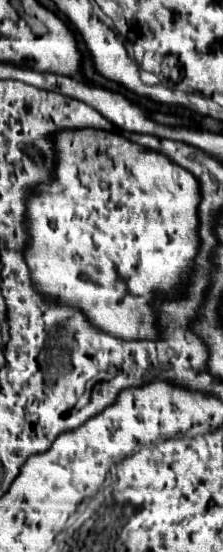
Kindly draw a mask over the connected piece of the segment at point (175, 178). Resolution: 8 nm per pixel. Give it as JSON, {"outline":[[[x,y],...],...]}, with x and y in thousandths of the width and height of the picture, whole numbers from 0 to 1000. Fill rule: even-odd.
{"outline":[[[444,236],[274,239],[274,243],[247,246],[247,261],[256,261],[256,279],[265,279],[265,301],[256,301],[229,330],[175,337],[166,355],[148,355],[121,366],[121,413],[130,413],[130,424],[139,424],[139,435],[130,435],[121,449],[112,449],[112,471],[121,471],[130,486],[139,486],[139,504],[157,511],[157,522],[175,529],[193,529],[220,543],[363,558],[435,594],[453,594],[453,598],[471,598],[471,601],[489,601],[507,609],[587,612],[587,616],[650,616],[650,612],[677,616],[677,612],[695,612],[695,572],[686,572],[686,562],[668,554],[686,533],[704,525],[722,525],[722,529],[803,529],[839,511],[848,489],[865,482],[865,467],[888,458],[892,428],[883,428],[883,409],[892,409],[892,395],[883,395],[883,370],[892,370],[901,355],[892,355],[883,326],[839,308],[821,308],[794,297],[758,293],[749,283],[731,283],[713,275],[650,272],[650,268],[561,254],[534,243],[444,239]]]}

